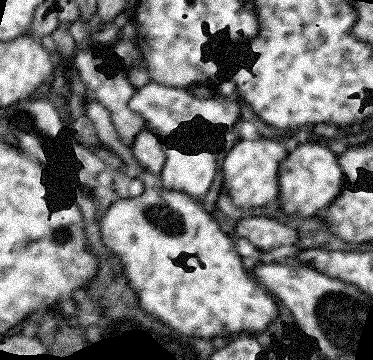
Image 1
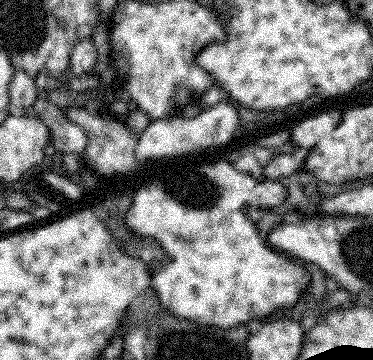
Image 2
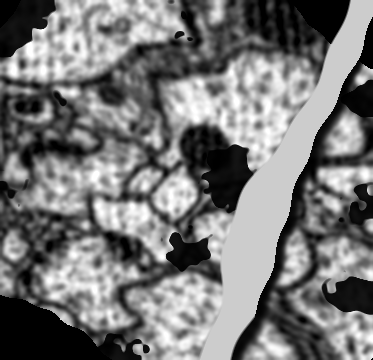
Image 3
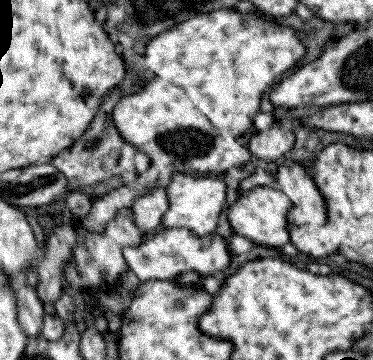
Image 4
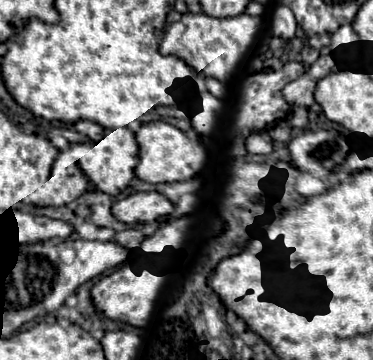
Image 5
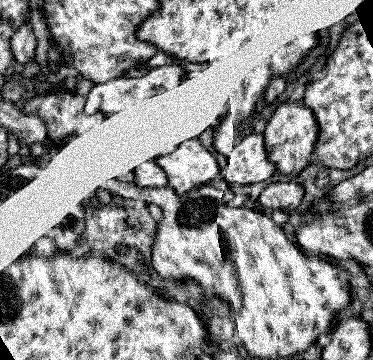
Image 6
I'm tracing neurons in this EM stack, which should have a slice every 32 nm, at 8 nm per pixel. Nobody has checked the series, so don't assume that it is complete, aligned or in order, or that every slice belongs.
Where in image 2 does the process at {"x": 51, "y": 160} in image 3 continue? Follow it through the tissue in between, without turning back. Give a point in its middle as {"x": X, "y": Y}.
{"x": 111, "y": 147}

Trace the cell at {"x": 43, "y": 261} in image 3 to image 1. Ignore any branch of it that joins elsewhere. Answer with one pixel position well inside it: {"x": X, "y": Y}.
{"x": 179, "y": 25}

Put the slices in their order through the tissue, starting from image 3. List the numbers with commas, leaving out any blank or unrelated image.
3, 5, 2, 6, 4, 1

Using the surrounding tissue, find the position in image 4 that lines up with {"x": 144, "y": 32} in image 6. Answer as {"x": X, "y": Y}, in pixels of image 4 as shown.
{"x": 210, "y": 324}

